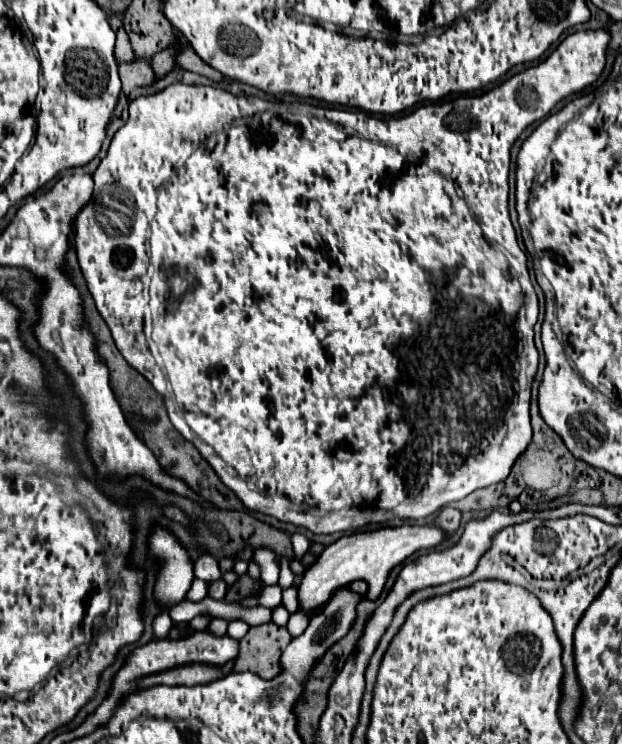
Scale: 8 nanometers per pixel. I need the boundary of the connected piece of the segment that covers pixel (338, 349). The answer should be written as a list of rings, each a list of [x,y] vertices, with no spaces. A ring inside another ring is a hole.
[[[606,30],[568,34],[544,62],[514,74],[484,94],[458,96],[442,104],[423,104],[412,114],[392,118],[378,118],[360,109],[336,106],[320,108],[302,102],[278,104],[256,96],[234,96],[226,90],[202,84],[172,84],[162,92],[130,102],[128,122],[114,134],[106,158],[94,172],[94,196],[76,218],[74,248],[78,264],[120,354],[162,394],[174,428],[198,448],[220,480],[250,510],[308,528],[314,534],[334,534],[392,518],[426,518],[478,488],[502,482],[510,474],[512,464],[532,440],[530,386],[539,363],[533,330],[538,320],[538,297],[530,280],[526,254],[516,242],[508,214],[510,148],[534,120],[542,120],[560,100],[580,92],[602,74],[606,46]],[[118,190],[128,192],[126,196],[134,200],[134,218],[120,218],[112,224],[112,218],[106,216],[106,220],[100,222],[98,212],[106,208],[100,208],[96,194],[116,196]],[[152,214],[154,222],[150,228]],[[246,404],[248,444],[244,442]],[[226,438],[232,438],[232,444],[226,444]]]

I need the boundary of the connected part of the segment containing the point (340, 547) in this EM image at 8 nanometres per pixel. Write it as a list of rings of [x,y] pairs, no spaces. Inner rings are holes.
[[[400,526],[400,528],[380,528],[374,532],[362,532],[352,536],[342,536],[334,544],[326,546],[318,560],[304,572],[302,584],[298,588],[300,610],[312,612],[330,600],[330,594],[354,580],[364,580],[368,584],[368,598],[376,600],[384,588],[384,582],[394,566],[404,562],[416,550],[438,546],[446,534],[436,526]]]

